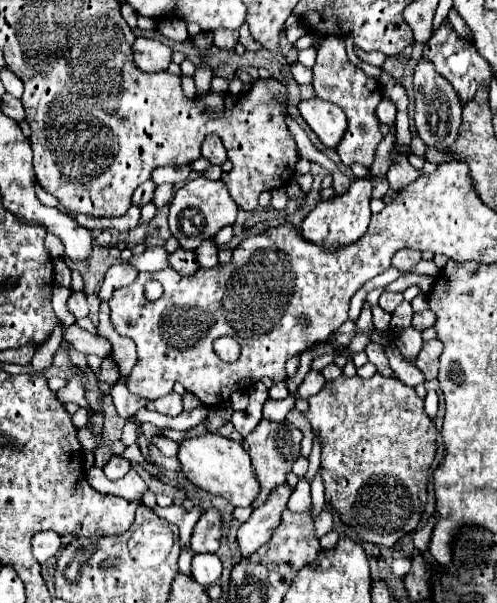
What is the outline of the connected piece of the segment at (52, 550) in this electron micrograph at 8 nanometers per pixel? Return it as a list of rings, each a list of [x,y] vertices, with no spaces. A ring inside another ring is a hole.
[[[37,532],[31,538],[31,546],[33,546],[33,556],[37,558],[39,564],[43,564],[47,558],[57,556],[61,550],[61,538],[57,532]]]

